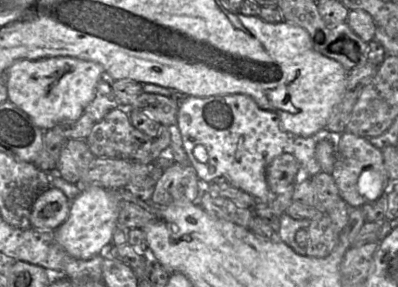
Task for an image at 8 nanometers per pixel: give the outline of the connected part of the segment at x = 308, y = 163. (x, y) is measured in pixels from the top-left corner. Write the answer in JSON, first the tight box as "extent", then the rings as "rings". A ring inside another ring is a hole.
{"extent":[293,128,338,177],"rings":[[[326,128],[309,137],[293,137],[293,155],[302,167],[302,175],[312,177],[321,172],[321,167],[315,157],[315,148],[318,142],[331,140],[336,147],[338,134],[332,133]]]}

